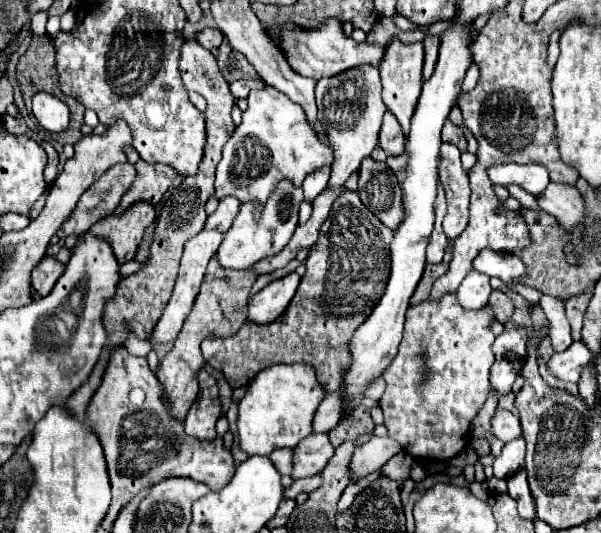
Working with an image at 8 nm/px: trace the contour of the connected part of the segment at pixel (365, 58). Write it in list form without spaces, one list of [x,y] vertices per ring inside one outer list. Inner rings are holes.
[[[327,18],[319,22],[313,28],[303,28],[297,24],[281,24],[279,26],[279,48],[283,50],[291,70],[295,70],[301,76],[307,78],[331,78],[335,74],[341,74],[343,70],[361,66],[361,64],[379,64],[383,58],[383,48],[375,44],[361,42],[357,44],[355,40],[347,38],[343,34],[343,24],[337,18]]]

